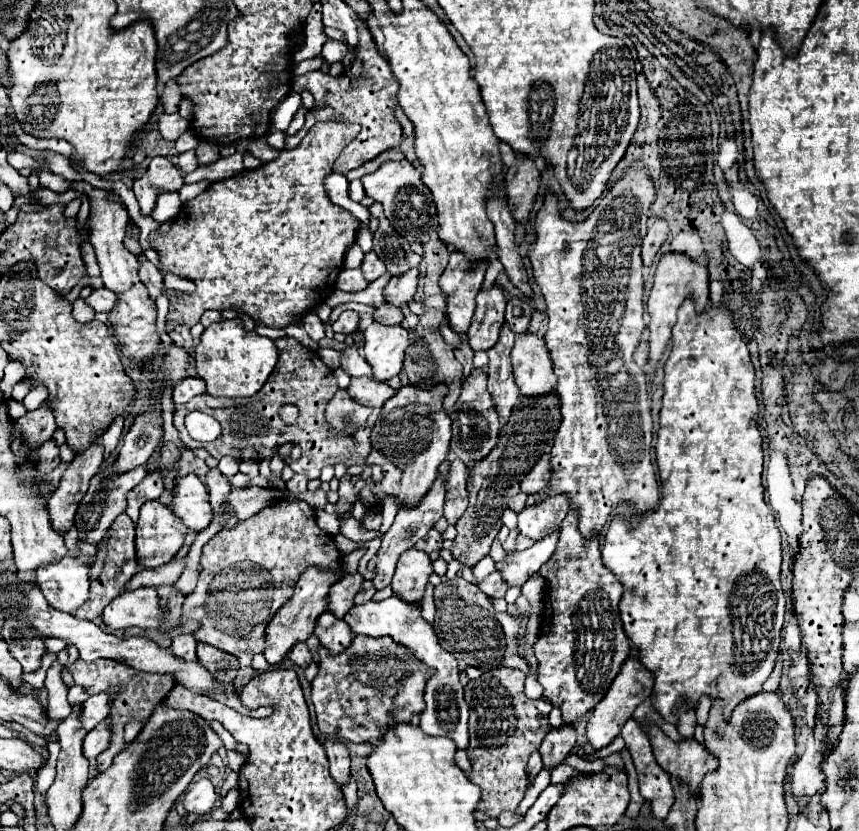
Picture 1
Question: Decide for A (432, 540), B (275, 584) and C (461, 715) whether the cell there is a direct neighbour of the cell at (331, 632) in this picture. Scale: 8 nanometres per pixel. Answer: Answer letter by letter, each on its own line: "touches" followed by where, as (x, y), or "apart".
A: apart
B: apart
C: touches (348, 626)

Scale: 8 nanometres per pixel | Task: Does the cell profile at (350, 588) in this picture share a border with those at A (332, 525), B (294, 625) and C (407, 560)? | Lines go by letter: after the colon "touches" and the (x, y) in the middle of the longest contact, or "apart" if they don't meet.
A: apart
B: touches (329, 588)
C: apart

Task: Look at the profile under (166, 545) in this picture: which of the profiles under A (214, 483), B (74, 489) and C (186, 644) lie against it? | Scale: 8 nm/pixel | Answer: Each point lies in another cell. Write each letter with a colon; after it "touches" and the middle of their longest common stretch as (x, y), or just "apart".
A: apart
B: apart
C: apart

